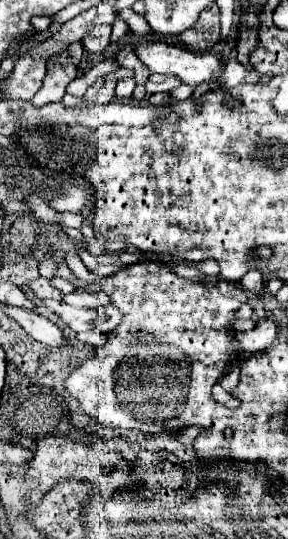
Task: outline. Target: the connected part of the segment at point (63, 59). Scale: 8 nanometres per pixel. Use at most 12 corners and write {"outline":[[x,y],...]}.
{"outline":[[68,52],[56,56],[58,66],[46,72],[32,106],[60,102],[68,82],[76,78],[76,66]]}

